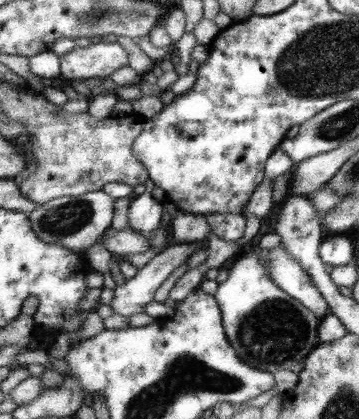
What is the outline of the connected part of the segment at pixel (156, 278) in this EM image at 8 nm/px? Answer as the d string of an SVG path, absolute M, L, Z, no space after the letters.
M205 241L171 245L171 247L165 248L153 257L146 265L144 265L144 268L138 269L138 272L134 277L126 279L125 283L118 285L114 289L115 294L110 305L115 313L124 315L125 317L135 315L136 313L143 313L147 303L151 303L151 301L154 300L155 292L160 288L160 285L163 285L163 281L173 273L175 268L190 258L195 251L202 250L199 248L206 248Z

